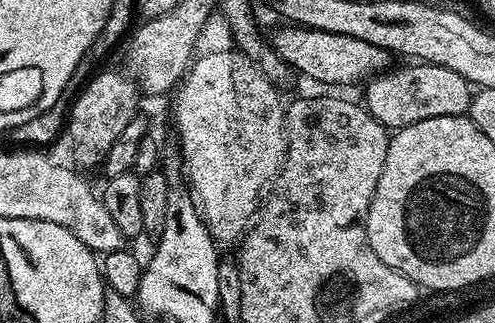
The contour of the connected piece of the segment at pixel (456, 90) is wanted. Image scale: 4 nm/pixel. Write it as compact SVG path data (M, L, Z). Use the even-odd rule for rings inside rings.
M407 63L405 67L390 68L368 80L365 98L369 113L381 125L396 131L423 119L464 116L472 101L473 89L458 72L428 63Z

